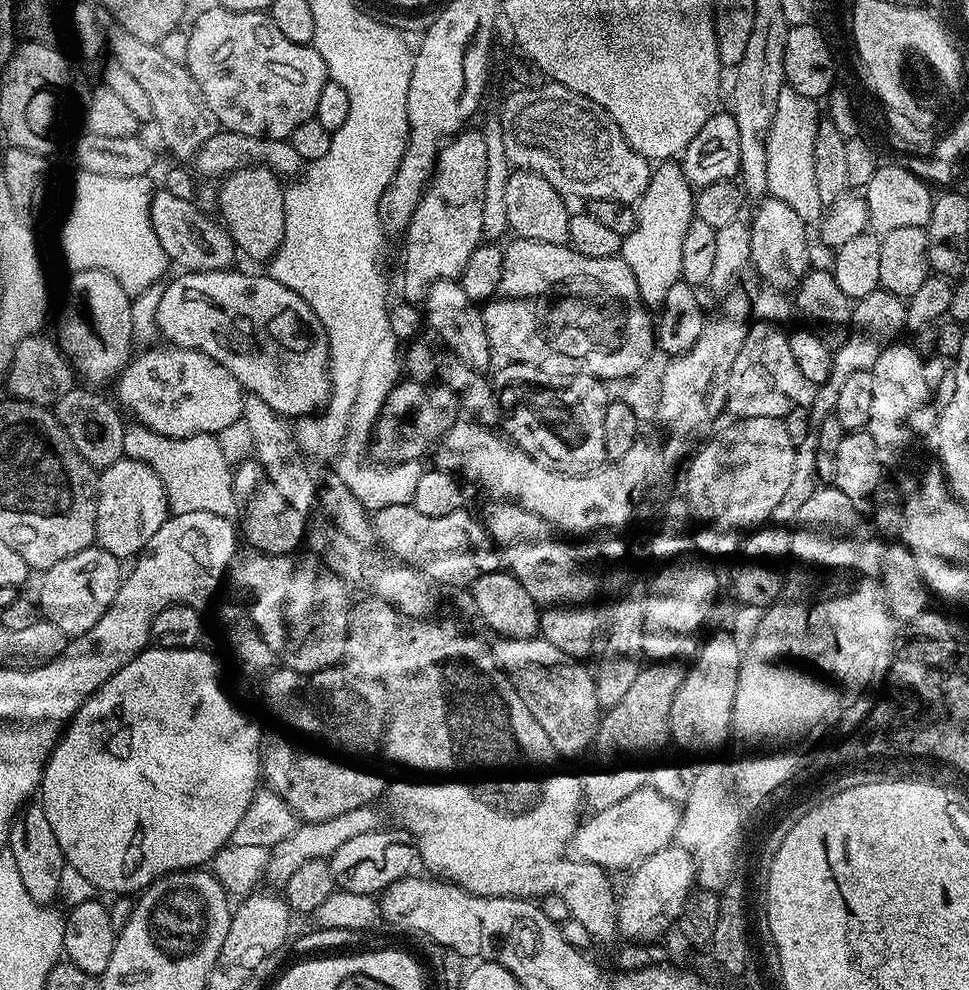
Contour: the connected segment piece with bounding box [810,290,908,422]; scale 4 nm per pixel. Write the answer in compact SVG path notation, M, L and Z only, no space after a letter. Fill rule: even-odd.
M883 290L866 294L866 298L855 301L852 310L852 327L847 336L840 341L832 352L832 369L824 383L815 389L816 397L810 403L810 416L813 421L819 422L829 414L835 413L838 402L838 390L842 390L842 382L858 372L872 369L874 362L878 362L881 348L893 343L896 336L906 328L907 303L901 297Z

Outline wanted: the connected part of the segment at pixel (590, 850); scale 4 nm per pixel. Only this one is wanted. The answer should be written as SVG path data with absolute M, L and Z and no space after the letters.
M651 785L639 788L625 801L590 816L573 837L572 852L581 863L592 864L615 874L635 869L652 856L663 855L674 843L679 828L679 809L652 791Z

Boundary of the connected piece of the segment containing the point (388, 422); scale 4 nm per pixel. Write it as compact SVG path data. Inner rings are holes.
M411 378L401 379L390 390L376 419L370 441L371 459L382 464L420 460L439 444L446 430L458 419L458 401L445 384Z

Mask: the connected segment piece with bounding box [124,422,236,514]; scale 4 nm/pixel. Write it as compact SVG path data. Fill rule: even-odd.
M132 422L124 429L124 455L129 460L146 462L157 472L164 484L164 493L168 496L168 507L173 513L186 514L194 510L235 513L229 477L216 476L215 462L204 460L204 440L205 437L200 434L182 438L163 436L143 424Z

